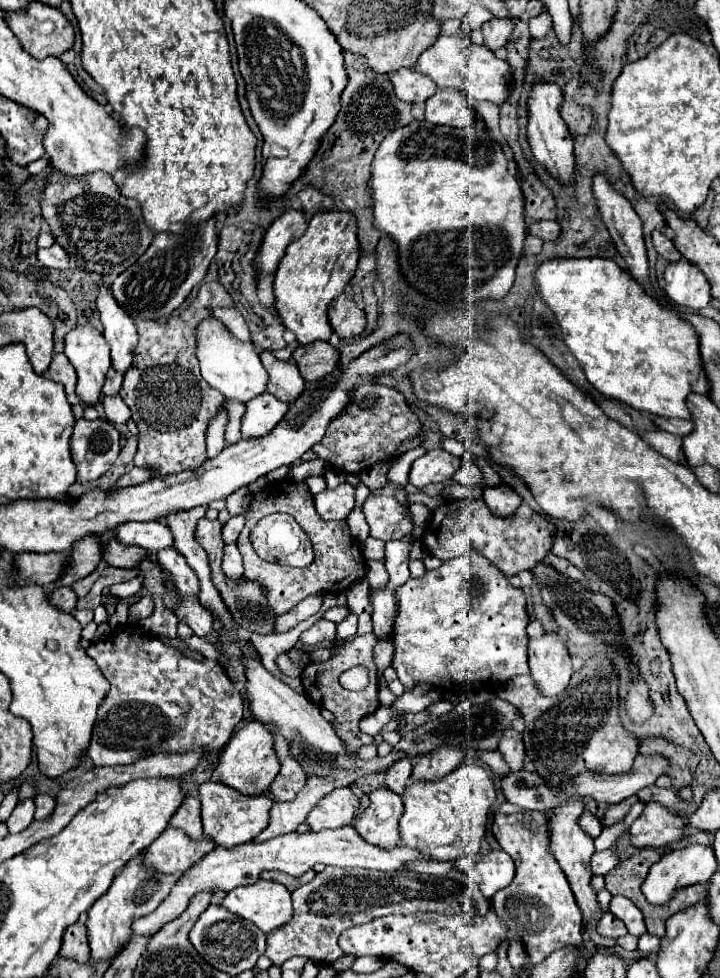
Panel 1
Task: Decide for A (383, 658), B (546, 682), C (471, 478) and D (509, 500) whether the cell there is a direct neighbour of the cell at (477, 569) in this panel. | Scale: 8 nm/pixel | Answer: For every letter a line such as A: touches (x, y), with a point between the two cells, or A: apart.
A: touches (393, 650)
B: touches (527, 657)
C: apart
D: apart

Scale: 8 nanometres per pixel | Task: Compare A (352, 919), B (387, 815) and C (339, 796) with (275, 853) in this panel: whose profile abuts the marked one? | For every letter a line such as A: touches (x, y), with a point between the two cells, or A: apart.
A: touches (364, 868)
B: touches (371, 843)
C: touches (331, 828)

